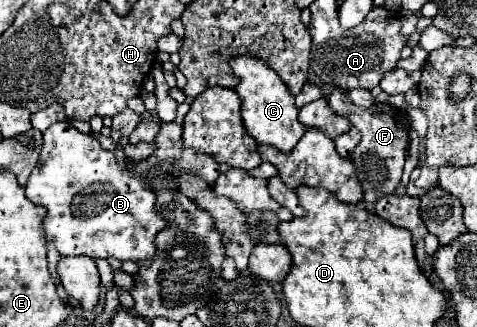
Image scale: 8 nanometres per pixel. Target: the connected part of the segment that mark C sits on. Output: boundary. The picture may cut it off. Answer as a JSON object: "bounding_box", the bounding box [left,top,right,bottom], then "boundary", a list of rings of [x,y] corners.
{"bounding_box":[230,57,306,153],"boundary":[[[234,57],[234,61],[230,61],[230,67],[234,75],[240,77],[240,85],[234,91],[242,99],[242,119],[246,131],[256,139],[258,145],[274,145],[282,153],[290,153],[306,133],[306,127],[298,121],[294,95],[288,91],[282,79],[256,57]]]}

